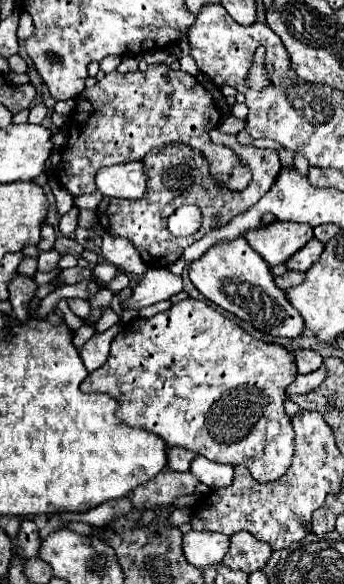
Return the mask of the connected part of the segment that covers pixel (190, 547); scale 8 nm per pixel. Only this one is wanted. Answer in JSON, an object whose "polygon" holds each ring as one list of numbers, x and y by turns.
{"polygon":[[191,530,183,534,183,554,189,564,205,568,209,564,219,564,229,550,229,536,215,532]]}

